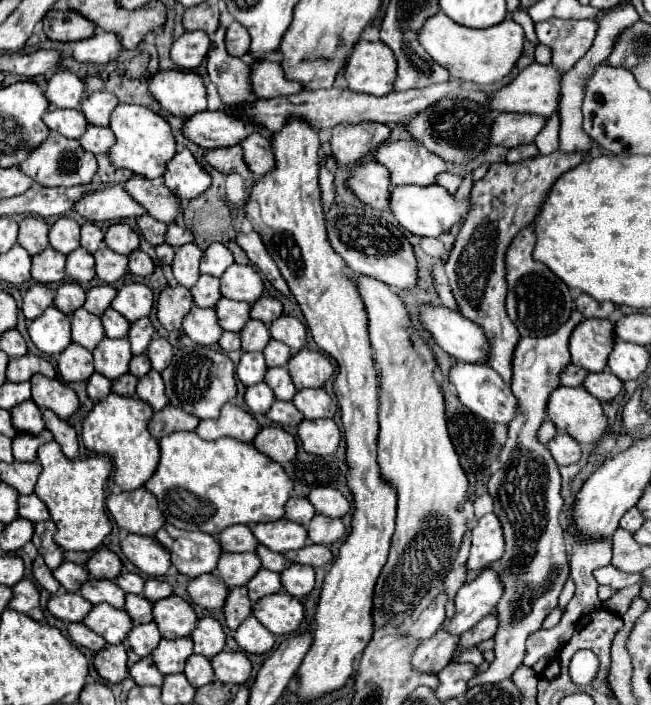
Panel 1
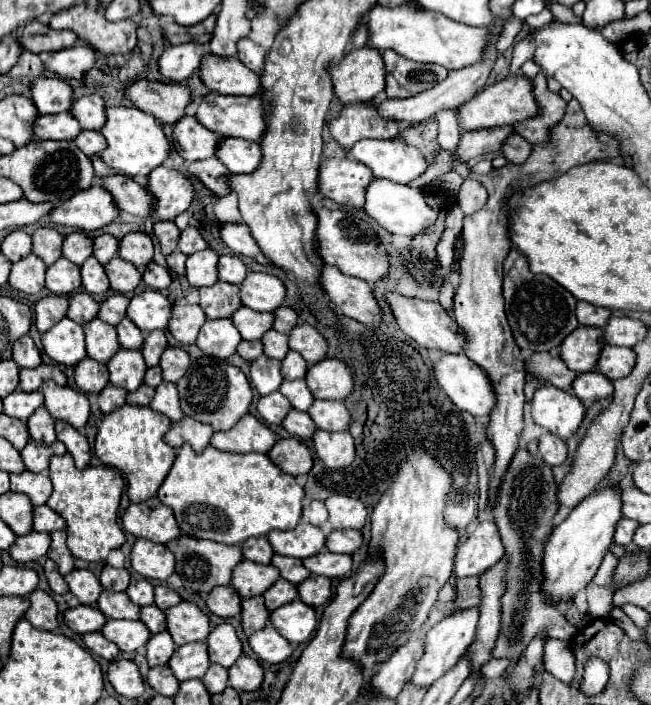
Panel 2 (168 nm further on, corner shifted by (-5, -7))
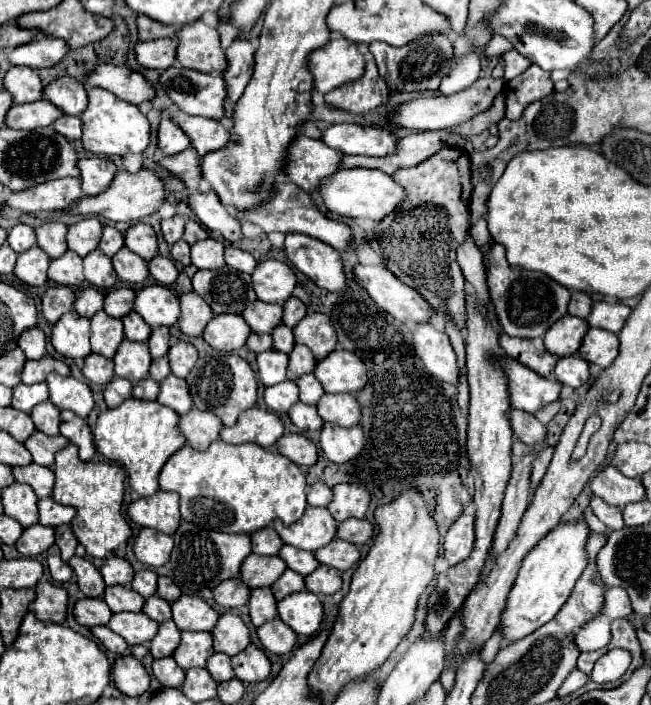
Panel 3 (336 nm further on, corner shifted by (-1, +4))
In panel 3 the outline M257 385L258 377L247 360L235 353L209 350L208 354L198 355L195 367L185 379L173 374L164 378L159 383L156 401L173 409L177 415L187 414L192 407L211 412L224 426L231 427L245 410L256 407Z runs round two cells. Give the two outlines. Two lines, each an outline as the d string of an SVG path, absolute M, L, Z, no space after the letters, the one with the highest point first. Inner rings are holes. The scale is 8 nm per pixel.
M209 350L208 354L198 355L195 367L185 377L185 383L194 408L215 414L224 426L234 426L239 415L256 407L258 377L248 361L238 354Z
M171 374L159 383L159 387L156 401L173 409L177 415L187 414L194 407L184 378Z

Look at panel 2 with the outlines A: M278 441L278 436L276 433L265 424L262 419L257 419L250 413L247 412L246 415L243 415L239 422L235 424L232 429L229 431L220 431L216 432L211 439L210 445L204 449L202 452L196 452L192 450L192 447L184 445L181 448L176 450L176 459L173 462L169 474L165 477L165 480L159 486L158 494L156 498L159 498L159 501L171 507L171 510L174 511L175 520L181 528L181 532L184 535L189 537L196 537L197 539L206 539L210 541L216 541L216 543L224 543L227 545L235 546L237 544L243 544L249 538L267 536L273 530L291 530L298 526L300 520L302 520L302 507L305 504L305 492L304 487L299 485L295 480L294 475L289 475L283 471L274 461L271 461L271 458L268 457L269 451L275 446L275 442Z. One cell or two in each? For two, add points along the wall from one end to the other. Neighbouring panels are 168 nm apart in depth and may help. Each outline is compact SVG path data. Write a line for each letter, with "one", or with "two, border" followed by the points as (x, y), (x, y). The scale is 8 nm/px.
A: two, border (210, 445), (228, 452), (242, 453), (254, 451), (267, 454)

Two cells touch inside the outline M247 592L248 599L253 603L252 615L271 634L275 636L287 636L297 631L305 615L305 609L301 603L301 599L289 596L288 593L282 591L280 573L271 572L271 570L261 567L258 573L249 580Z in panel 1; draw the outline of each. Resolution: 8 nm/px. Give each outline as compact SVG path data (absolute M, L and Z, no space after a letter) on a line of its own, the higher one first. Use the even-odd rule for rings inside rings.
M260 568L258 573L249 580L247 585L248 599L251 603L257 602L264 596L277 594L282 591L280 573Z
M286 592L270 594L252 605L252 615L275 636L295 633L305 615L301 599Z

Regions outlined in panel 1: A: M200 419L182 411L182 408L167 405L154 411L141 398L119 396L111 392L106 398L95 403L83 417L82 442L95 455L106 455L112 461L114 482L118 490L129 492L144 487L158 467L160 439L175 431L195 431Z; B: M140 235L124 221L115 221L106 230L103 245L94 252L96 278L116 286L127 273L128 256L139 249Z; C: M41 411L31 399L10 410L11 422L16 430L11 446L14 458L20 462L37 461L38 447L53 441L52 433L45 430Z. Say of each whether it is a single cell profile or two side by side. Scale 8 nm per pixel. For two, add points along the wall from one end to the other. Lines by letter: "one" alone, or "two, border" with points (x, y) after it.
A: two, border (154, 411), (147, 422), (146, 429), (159, 440)
B: two, border (104, 244), (114, 252), (124, 254), (127, 257)
C: two, border (44, 429), (36, 434), (16, 433)

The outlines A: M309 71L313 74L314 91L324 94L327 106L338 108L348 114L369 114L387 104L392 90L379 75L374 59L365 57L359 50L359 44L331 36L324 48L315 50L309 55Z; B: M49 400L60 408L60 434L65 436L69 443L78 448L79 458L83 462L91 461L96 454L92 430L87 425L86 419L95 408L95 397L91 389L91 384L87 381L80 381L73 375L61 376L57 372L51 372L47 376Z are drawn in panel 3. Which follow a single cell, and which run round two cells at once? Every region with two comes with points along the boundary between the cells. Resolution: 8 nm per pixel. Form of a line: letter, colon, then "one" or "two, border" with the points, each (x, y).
A: two, border (367, 59), (362, 75), (358, 79), (342, 83), (324, 94)
B: two, border (60, 410), (69, 409), (85, 419)

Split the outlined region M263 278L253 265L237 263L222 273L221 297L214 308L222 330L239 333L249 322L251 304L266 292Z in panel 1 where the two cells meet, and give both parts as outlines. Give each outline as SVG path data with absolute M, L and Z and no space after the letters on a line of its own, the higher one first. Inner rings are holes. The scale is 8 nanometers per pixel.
M232 264L219 277L221 297L251 305L266 292L263 278L253 265Z
M220 297L214 308L218 325L222 330L239 333L246 325L246 322L251 319L250 308L251 305L248 302Z

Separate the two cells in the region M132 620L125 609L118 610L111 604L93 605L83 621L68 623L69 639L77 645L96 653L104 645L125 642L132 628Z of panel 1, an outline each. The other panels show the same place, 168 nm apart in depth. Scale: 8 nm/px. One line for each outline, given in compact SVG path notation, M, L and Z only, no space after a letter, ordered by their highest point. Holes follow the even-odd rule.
M108 603L93 605L83 623L110 645L125 642L133 625L125 609L118 610Z
M83 621L68 623L67 627L69 639L71 639L77 647L83 646L96 653L107 644L104 638L98 636L98 633L94 633L90 628L87 628Z

